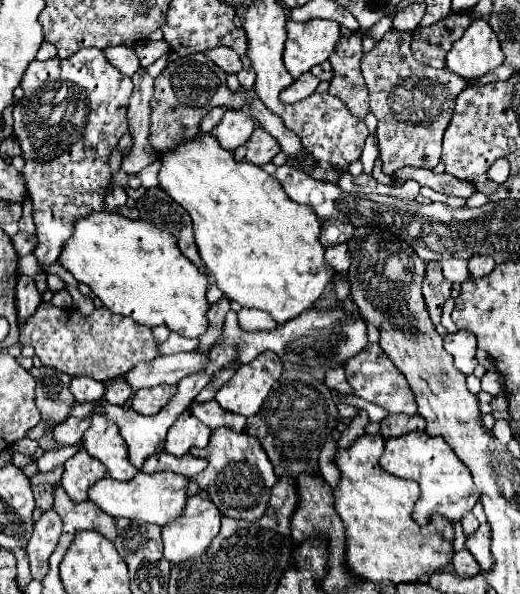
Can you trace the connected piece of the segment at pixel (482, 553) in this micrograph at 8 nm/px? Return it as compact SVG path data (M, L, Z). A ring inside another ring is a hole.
M489 523L479 525L477 531L473 531L473 537L467 537L465 545L467 549L473 553L473 557L477 559L477 563L481 565L483 571L493 569L493 555L491 555L491 535L492 531Z

